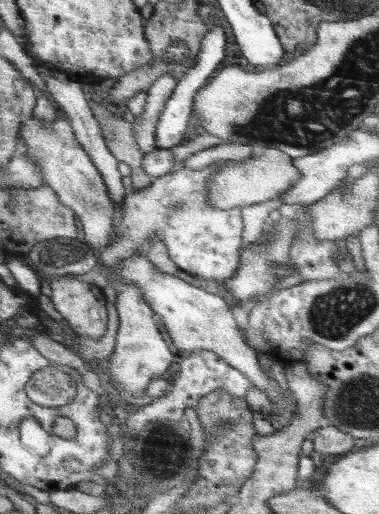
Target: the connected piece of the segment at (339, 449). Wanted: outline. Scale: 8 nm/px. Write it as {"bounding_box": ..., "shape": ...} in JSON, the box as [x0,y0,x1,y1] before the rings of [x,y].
{"bounding_box":[312,425,354,457],"shape":[[[329,425],[326,428],[318,427],[312,436],[313,450],[324,457],[340,456],[348,450],[352,451],[354,437],[338,427]]]}

